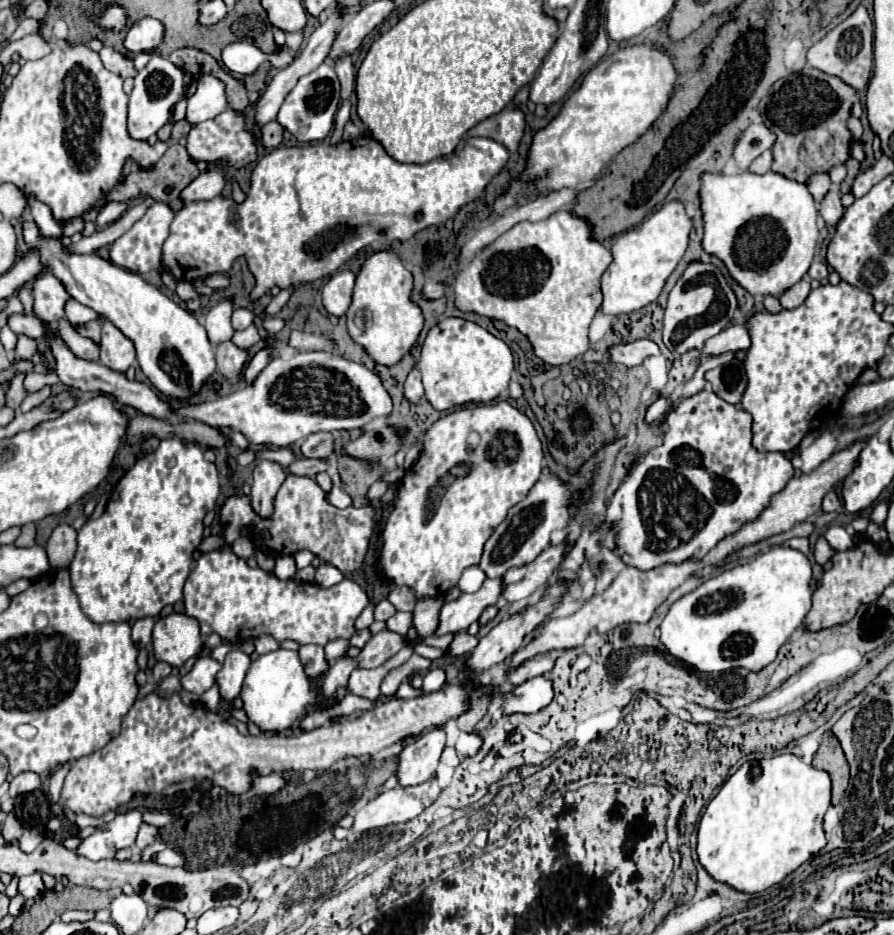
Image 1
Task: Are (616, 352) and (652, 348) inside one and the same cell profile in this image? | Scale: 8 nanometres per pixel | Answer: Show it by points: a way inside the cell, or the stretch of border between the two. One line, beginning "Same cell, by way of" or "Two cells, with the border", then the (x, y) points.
Same cell, by way of (623, 359)

